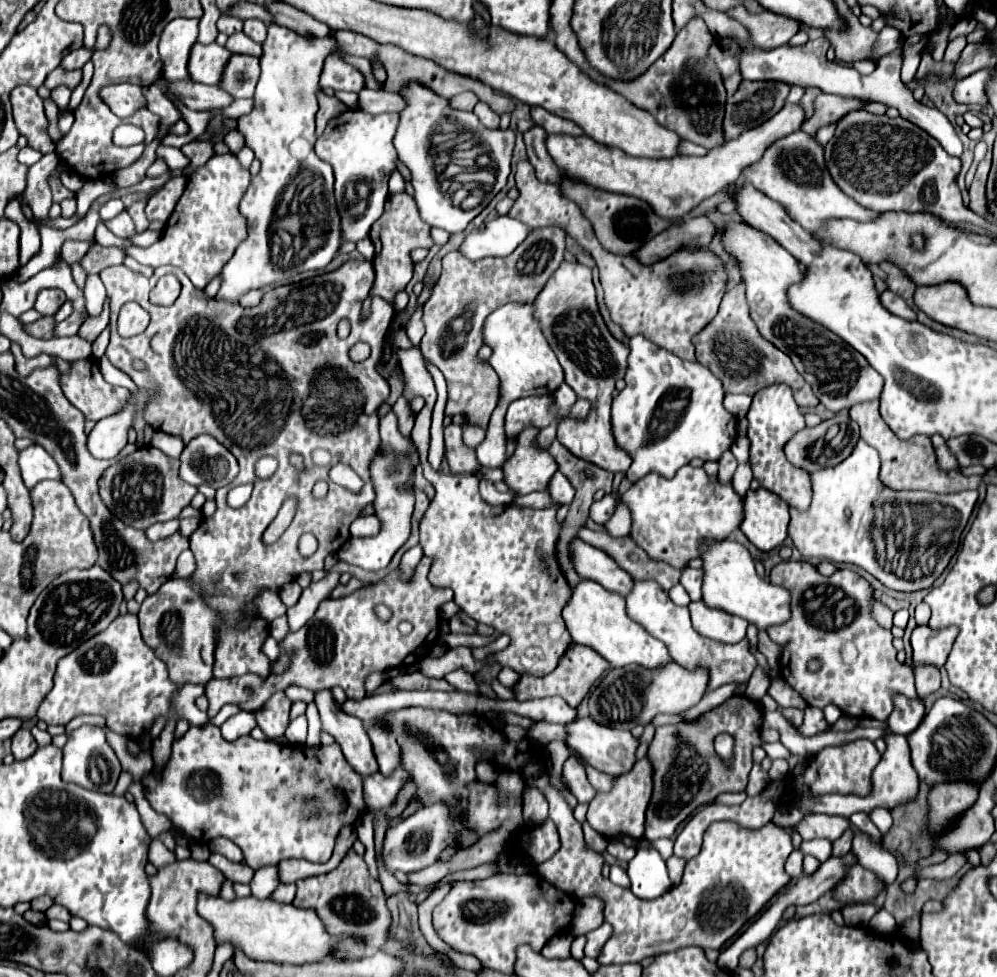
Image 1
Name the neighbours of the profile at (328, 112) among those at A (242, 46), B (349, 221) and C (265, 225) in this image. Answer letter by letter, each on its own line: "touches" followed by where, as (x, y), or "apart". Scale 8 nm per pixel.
A: apart
B: touches (330, 120)
C: touches (316, 113)

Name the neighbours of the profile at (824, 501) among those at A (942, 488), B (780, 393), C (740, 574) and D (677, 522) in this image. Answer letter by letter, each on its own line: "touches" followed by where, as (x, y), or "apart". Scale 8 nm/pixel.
A: touches (902, 490)
B: touches (811, 498)
C: apart
D: apart

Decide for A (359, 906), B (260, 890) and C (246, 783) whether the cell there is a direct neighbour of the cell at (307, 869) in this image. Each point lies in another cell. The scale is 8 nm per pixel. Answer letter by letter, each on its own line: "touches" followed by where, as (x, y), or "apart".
A: touches (307, 876)
B: touches (278, 874)
C: touches (297, 858)

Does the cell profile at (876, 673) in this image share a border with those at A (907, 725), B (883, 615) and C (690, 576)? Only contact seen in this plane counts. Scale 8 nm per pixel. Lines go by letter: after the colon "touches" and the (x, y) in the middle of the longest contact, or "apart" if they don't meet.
A: touches (895, 699)
B: touches (876, 619)
C: apart

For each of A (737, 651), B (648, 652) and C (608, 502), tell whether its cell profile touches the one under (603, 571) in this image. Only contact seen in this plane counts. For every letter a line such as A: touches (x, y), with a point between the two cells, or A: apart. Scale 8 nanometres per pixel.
A: touches (632, 588)
B: touches (604, 587)
C: apart

